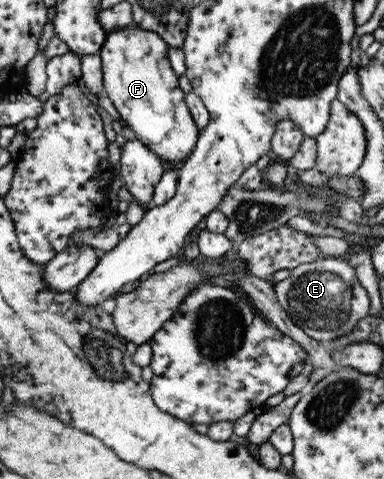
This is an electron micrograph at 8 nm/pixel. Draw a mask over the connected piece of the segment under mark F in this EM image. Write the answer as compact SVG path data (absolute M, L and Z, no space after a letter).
M131 26L106 34L97 54L100 57L103 94L106 94L112 101L113 107L119 113L120 121L127 127L128 133L155 153L161 162L179 167L183 163L183 159L185 161L190 155L195 145L198 127L184 102L184 93L178 86L178 77L173 73L170 63L167 61L167 50L166 43L153 31Z

